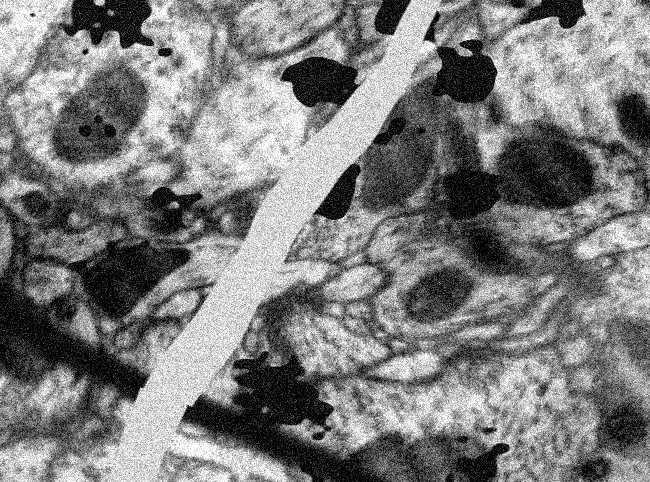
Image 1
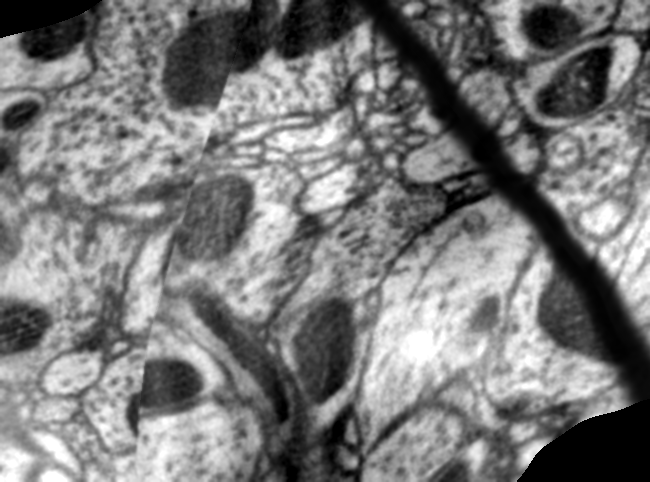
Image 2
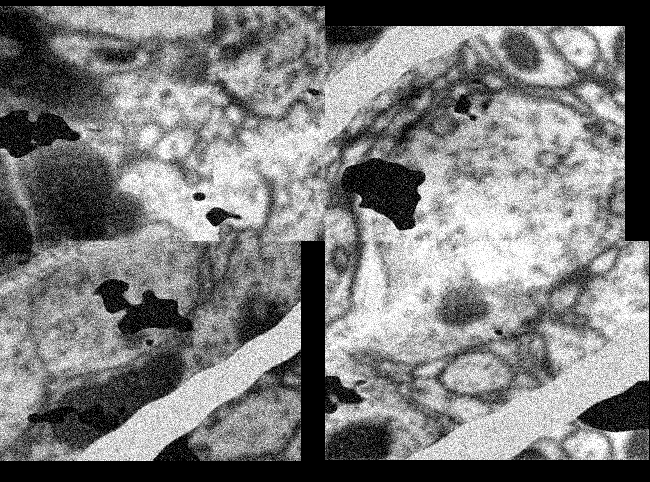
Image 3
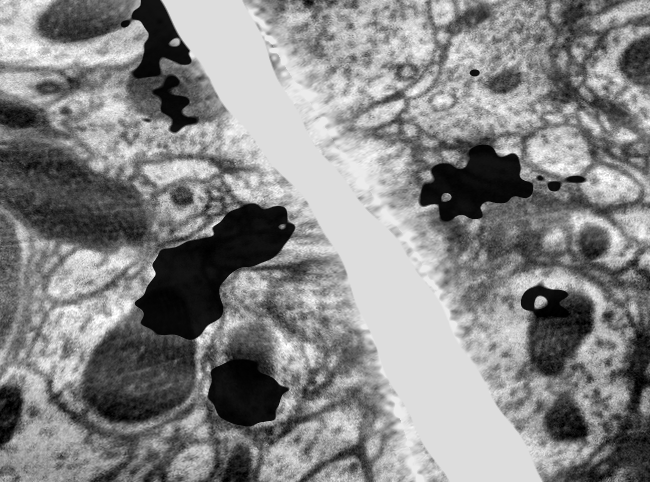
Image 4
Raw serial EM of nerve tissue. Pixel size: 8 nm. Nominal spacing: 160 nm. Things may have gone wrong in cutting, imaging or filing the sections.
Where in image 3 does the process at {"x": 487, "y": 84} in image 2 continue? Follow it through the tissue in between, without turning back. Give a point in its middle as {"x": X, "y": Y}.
{"x": 471, "y": 374}

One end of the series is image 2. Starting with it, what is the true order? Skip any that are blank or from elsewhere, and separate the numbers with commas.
2, 1, 4, 3

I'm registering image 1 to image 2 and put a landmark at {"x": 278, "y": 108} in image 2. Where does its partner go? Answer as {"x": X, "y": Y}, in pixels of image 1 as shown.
{"x": 388, "y": 390}

